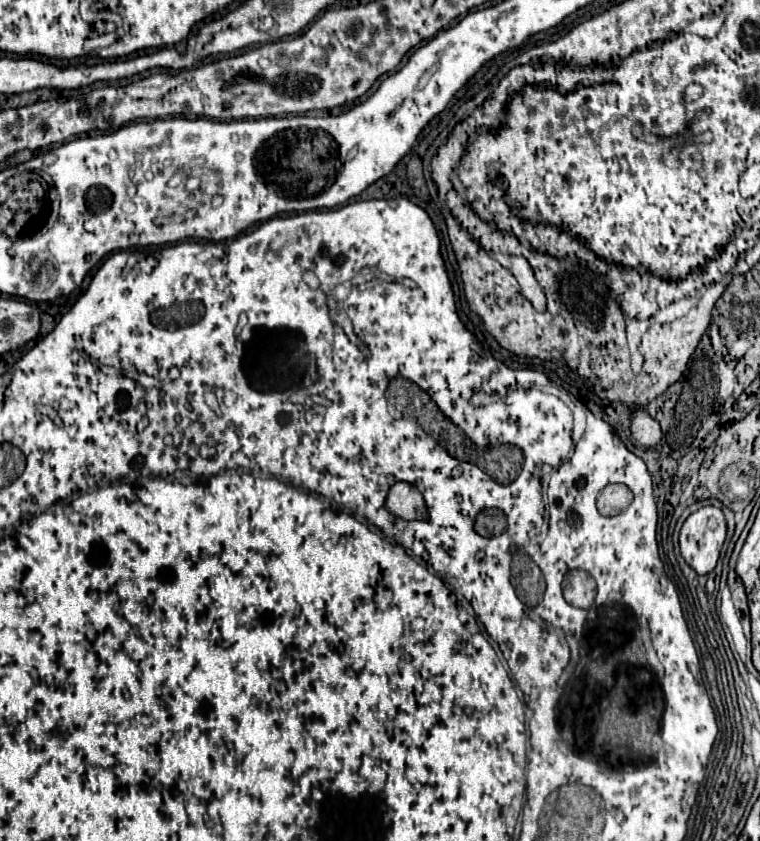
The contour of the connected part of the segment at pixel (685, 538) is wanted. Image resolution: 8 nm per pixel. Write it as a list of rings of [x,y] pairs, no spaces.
[[[701,508],[691,514],[681,528],[681,556],[697,574],[709,574],[717,566],[725,534],[727,524],[721,508]]]

